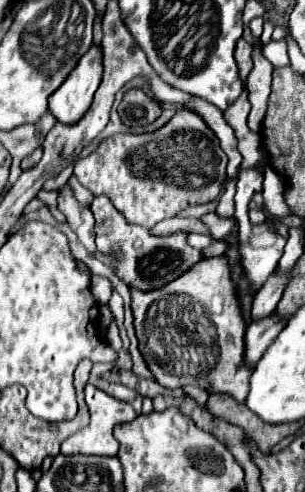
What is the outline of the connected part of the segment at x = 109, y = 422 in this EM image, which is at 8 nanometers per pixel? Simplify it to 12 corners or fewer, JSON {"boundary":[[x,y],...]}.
{"boundary":[[87,384],[91,424],[61,454],[117,456],[113,428],[137,418],[131,404]]}

